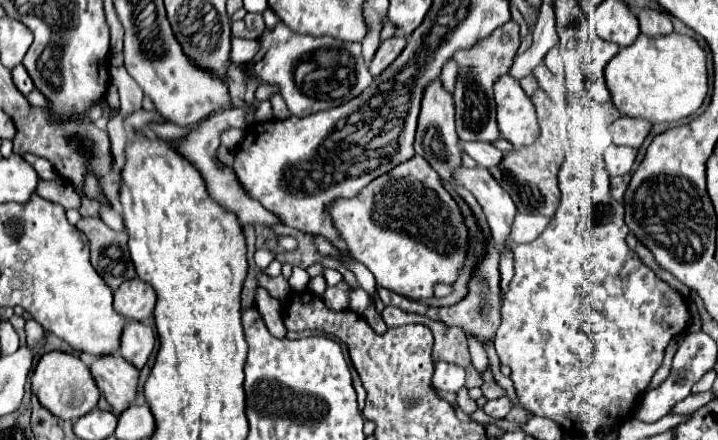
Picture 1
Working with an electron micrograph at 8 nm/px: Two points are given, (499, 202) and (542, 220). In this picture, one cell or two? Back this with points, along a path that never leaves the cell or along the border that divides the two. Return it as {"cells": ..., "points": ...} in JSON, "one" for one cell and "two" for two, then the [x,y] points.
{"cells":"two","points":[[505,245],[507,236],[510,234],[511,226],[514,217],[517,215],[517,212]]}

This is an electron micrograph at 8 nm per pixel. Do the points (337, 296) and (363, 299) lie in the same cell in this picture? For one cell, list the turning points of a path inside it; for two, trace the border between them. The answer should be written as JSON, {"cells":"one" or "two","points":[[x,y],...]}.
{"cells":"two","points":[[349,309],[348,293],[349,288],[351,286]]}

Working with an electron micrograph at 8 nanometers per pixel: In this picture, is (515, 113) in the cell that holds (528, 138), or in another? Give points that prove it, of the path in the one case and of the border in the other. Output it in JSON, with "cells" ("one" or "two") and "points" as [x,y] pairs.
{"cells":"one","points":[[517,130]]}

